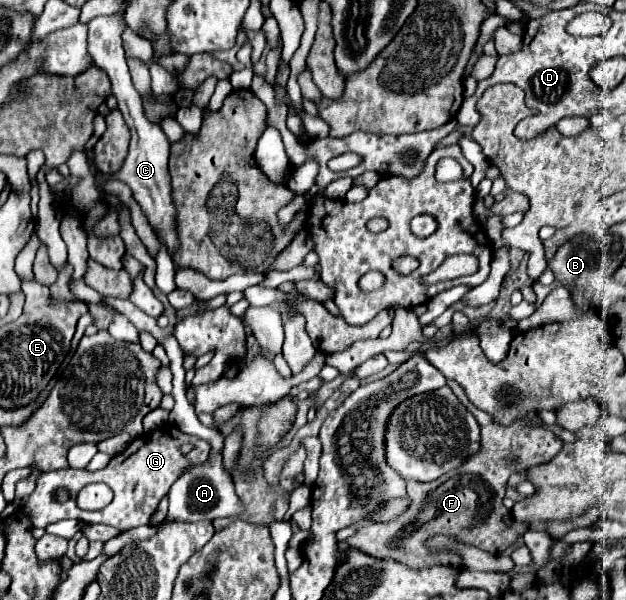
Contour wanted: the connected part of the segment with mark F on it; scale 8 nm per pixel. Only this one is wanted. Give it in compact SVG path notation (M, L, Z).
M447 380L447 384L455 392L455 396L463 402L463 406L467 406L467 410L477 418L481 428L481 452L469 458L461 468L451 470L433 482L421 484L409 480L407 494L411 498L411 504L403 514L399 514L399 518L387 524L361 526L359 534L349 538L349 544L353 548L359 548L363 554L369 554L373 558L391 558L413 570L437 564L461 570L463 562L459 554L431 552L425 546L427 538L445 534L463 544L477 546L489 554L501 554L507 546L511 546L519 538L519 528L525 528L525 524L515 522L509 510L503 506L508 480L511 475L525 470L527 466L549 462L561 450L563 442L553 432L529 426L525 422L513 422L509 426L501 426L499 422L493 420L493 416L477 410L457 382Z

